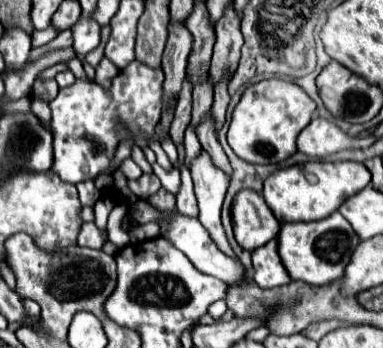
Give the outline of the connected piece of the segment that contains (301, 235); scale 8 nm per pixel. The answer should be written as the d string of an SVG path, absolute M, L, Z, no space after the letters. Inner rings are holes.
M337 211L321 221L311 223L285 223L279 233L279 255L291 279L305 281L309 285L327 285L343 277L345 267L355 251L359 237L349 221Z

